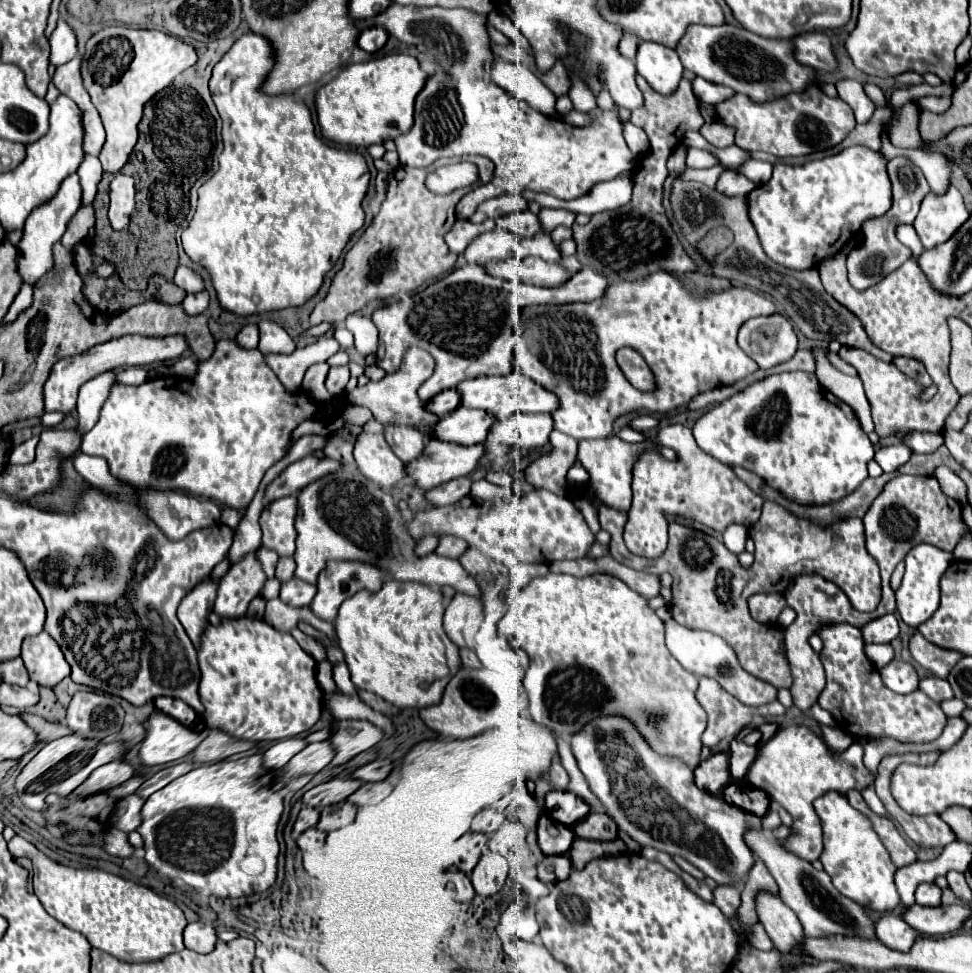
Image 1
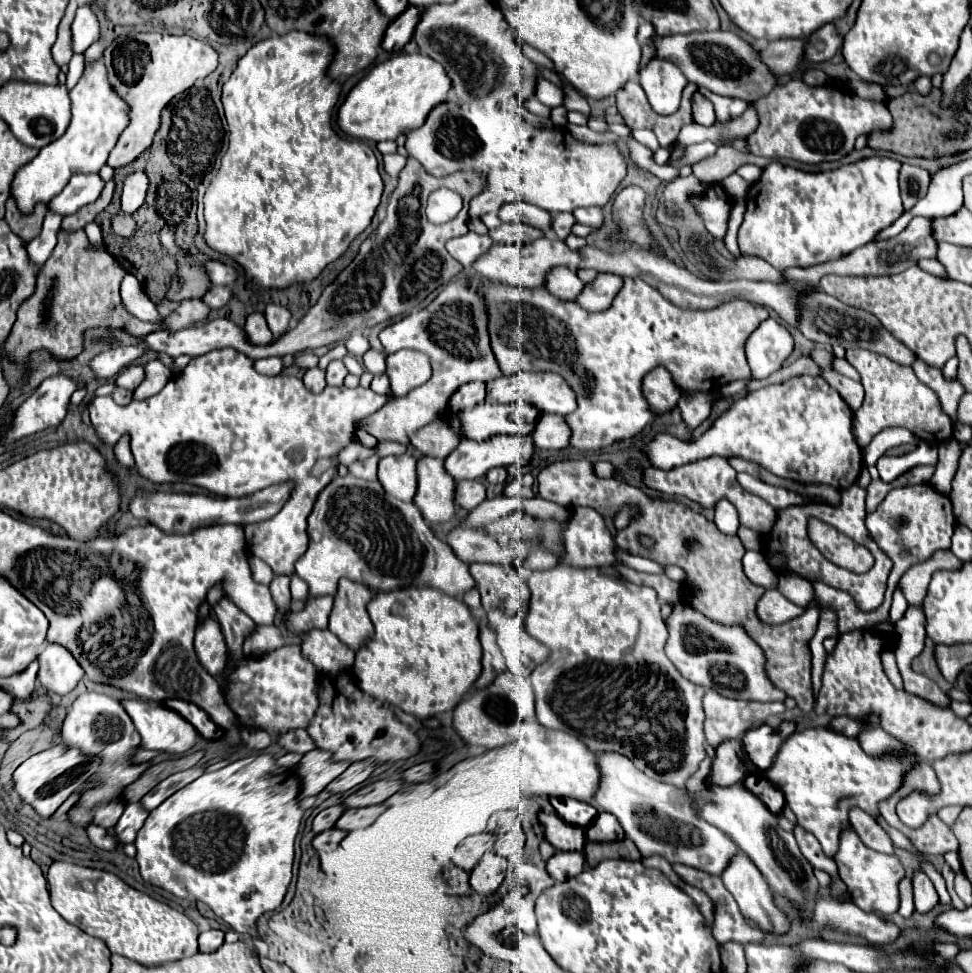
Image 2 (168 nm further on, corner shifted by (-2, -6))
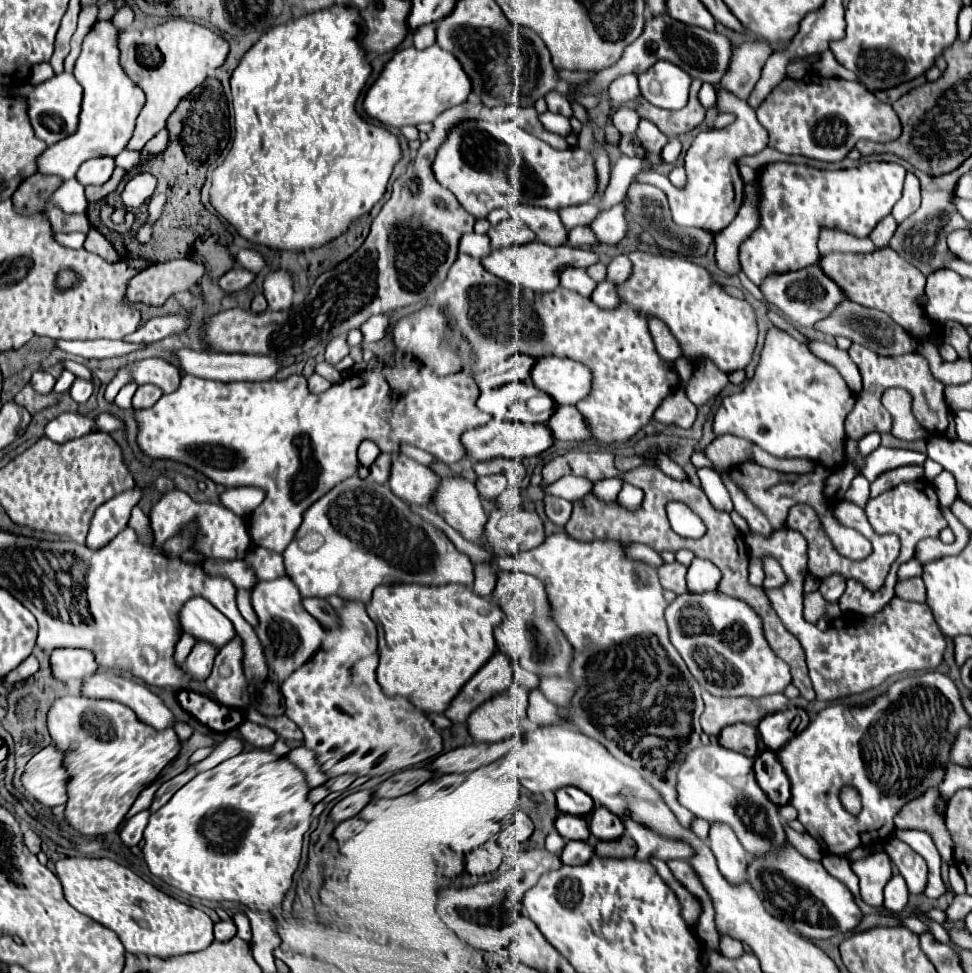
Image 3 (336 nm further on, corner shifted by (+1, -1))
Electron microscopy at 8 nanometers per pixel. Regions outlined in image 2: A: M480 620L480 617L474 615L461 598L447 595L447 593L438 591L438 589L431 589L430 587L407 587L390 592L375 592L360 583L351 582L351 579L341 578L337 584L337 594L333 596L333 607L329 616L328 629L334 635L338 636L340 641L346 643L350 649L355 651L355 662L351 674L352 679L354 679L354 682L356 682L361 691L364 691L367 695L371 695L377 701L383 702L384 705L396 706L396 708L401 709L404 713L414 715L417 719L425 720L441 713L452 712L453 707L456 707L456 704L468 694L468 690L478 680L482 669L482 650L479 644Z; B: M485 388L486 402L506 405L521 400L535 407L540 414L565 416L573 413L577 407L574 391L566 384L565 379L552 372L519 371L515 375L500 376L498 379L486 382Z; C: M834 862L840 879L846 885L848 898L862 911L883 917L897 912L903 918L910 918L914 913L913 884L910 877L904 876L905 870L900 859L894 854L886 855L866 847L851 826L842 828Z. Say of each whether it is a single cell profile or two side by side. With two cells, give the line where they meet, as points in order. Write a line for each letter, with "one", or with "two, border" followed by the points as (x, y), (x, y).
A: two, border (375, 592), (365, 606), (373, 626), (373, 632), (355, 652)
B: one
C: two, border (904, 876), (898, 884), (899, 906), (897, 912)

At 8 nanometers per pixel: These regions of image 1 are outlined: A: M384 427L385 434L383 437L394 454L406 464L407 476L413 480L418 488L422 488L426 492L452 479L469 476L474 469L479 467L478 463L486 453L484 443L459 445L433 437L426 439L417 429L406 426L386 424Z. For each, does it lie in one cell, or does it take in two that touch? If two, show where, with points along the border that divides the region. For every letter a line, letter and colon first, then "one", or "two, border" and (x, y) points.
A: two, border (426, 439), (422, 454), (412, 463), (406, 464)

